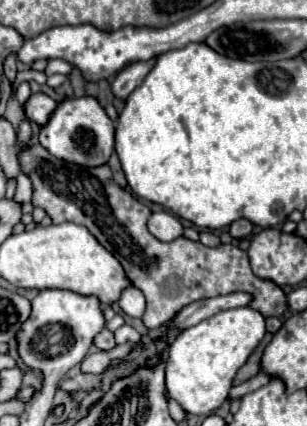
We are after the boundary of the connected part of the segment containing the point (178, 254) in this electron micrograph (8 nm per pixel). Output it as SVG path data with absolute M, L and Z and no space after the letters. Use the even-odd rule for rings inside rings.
M41 145L29 147L19 153L21 169L33 181L33 205L43 207L53 223L73 221L85 225L97 241L113 253L123 265L129 281L143 291L147 299L145 327L159 327L175 317L185 305L225 295L229 291L247 291L253 295L251 307L265 317L281 317L287 309L287 297L279 285L253 275L249 267L249 257L235 245L205 247L203 243L179 237L171 243L155 239L147 231L147 219L143 211L149 211L141 201L137 201L129 191L111 183L111 169L107 165L97 169L79 169L79 165L55 159Z

